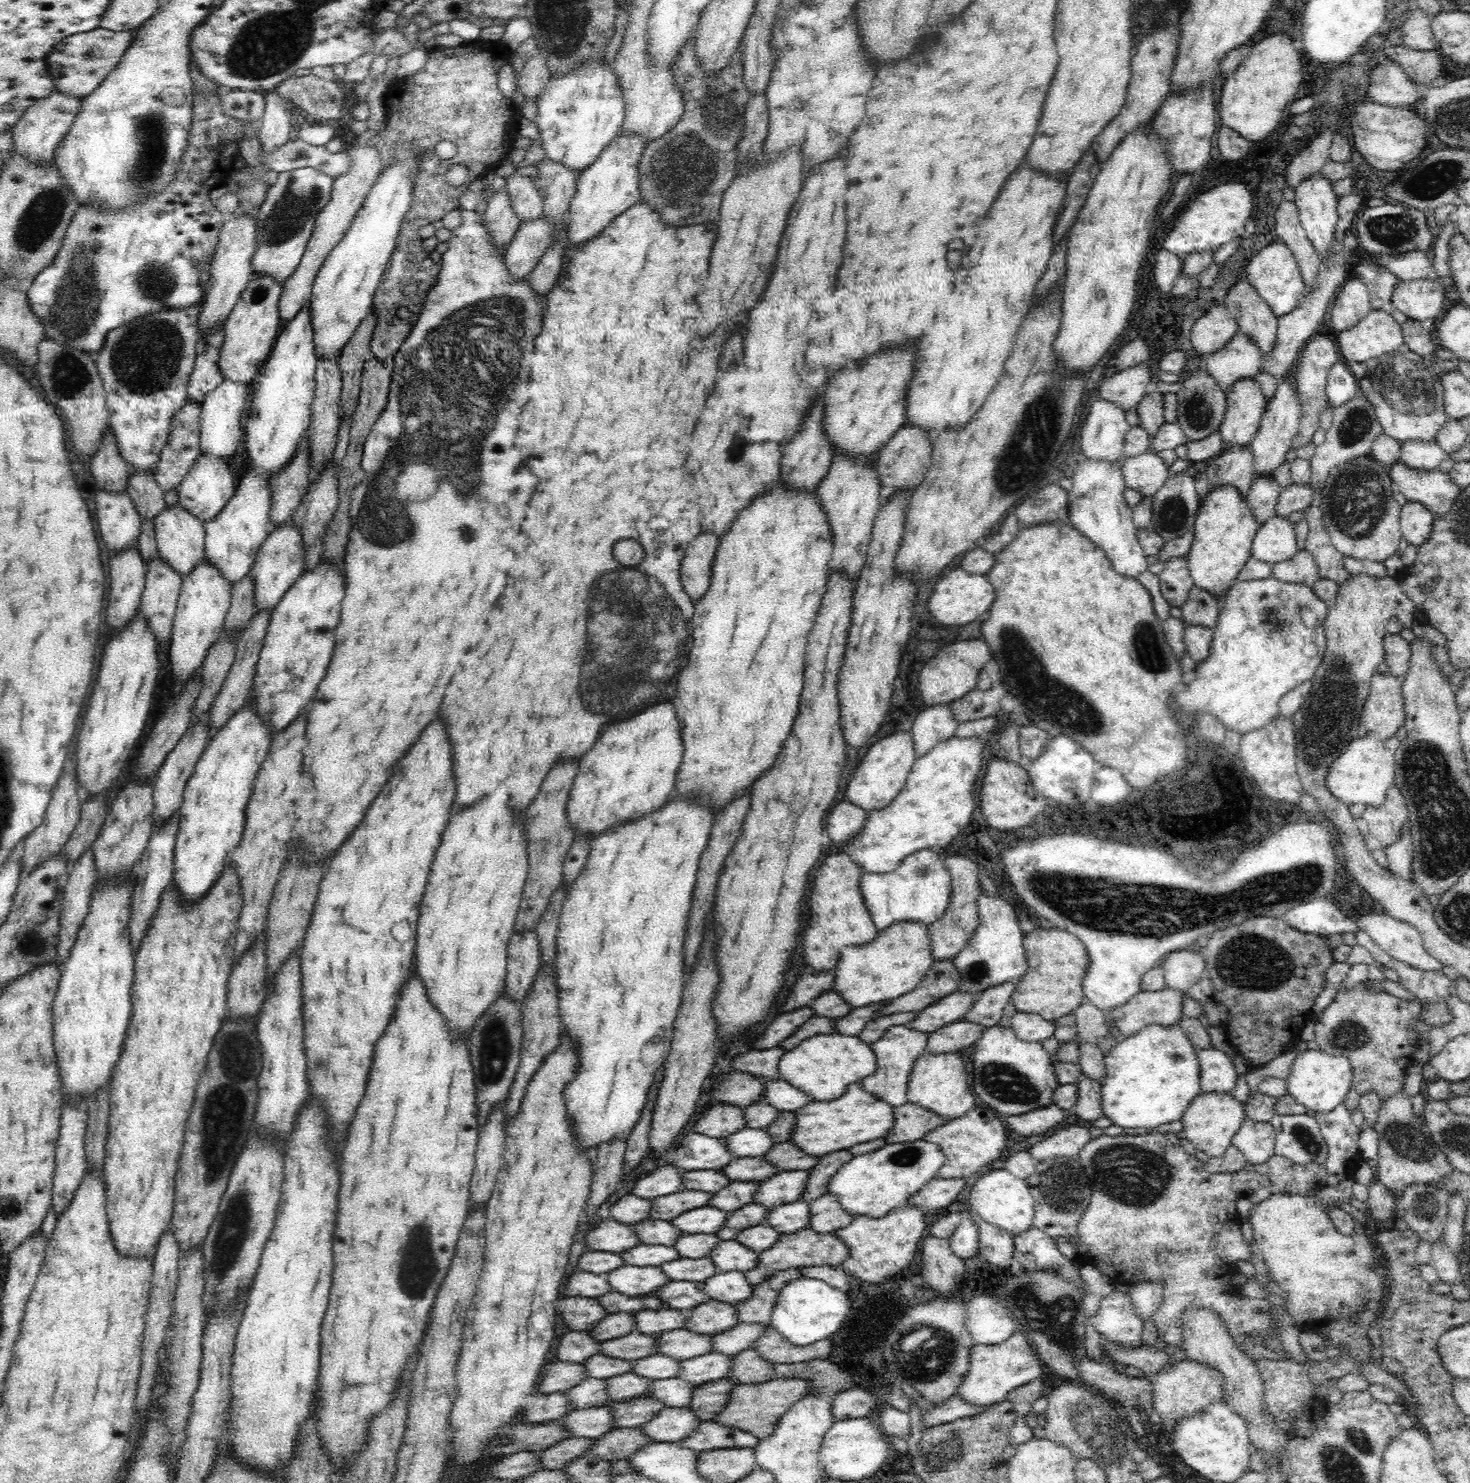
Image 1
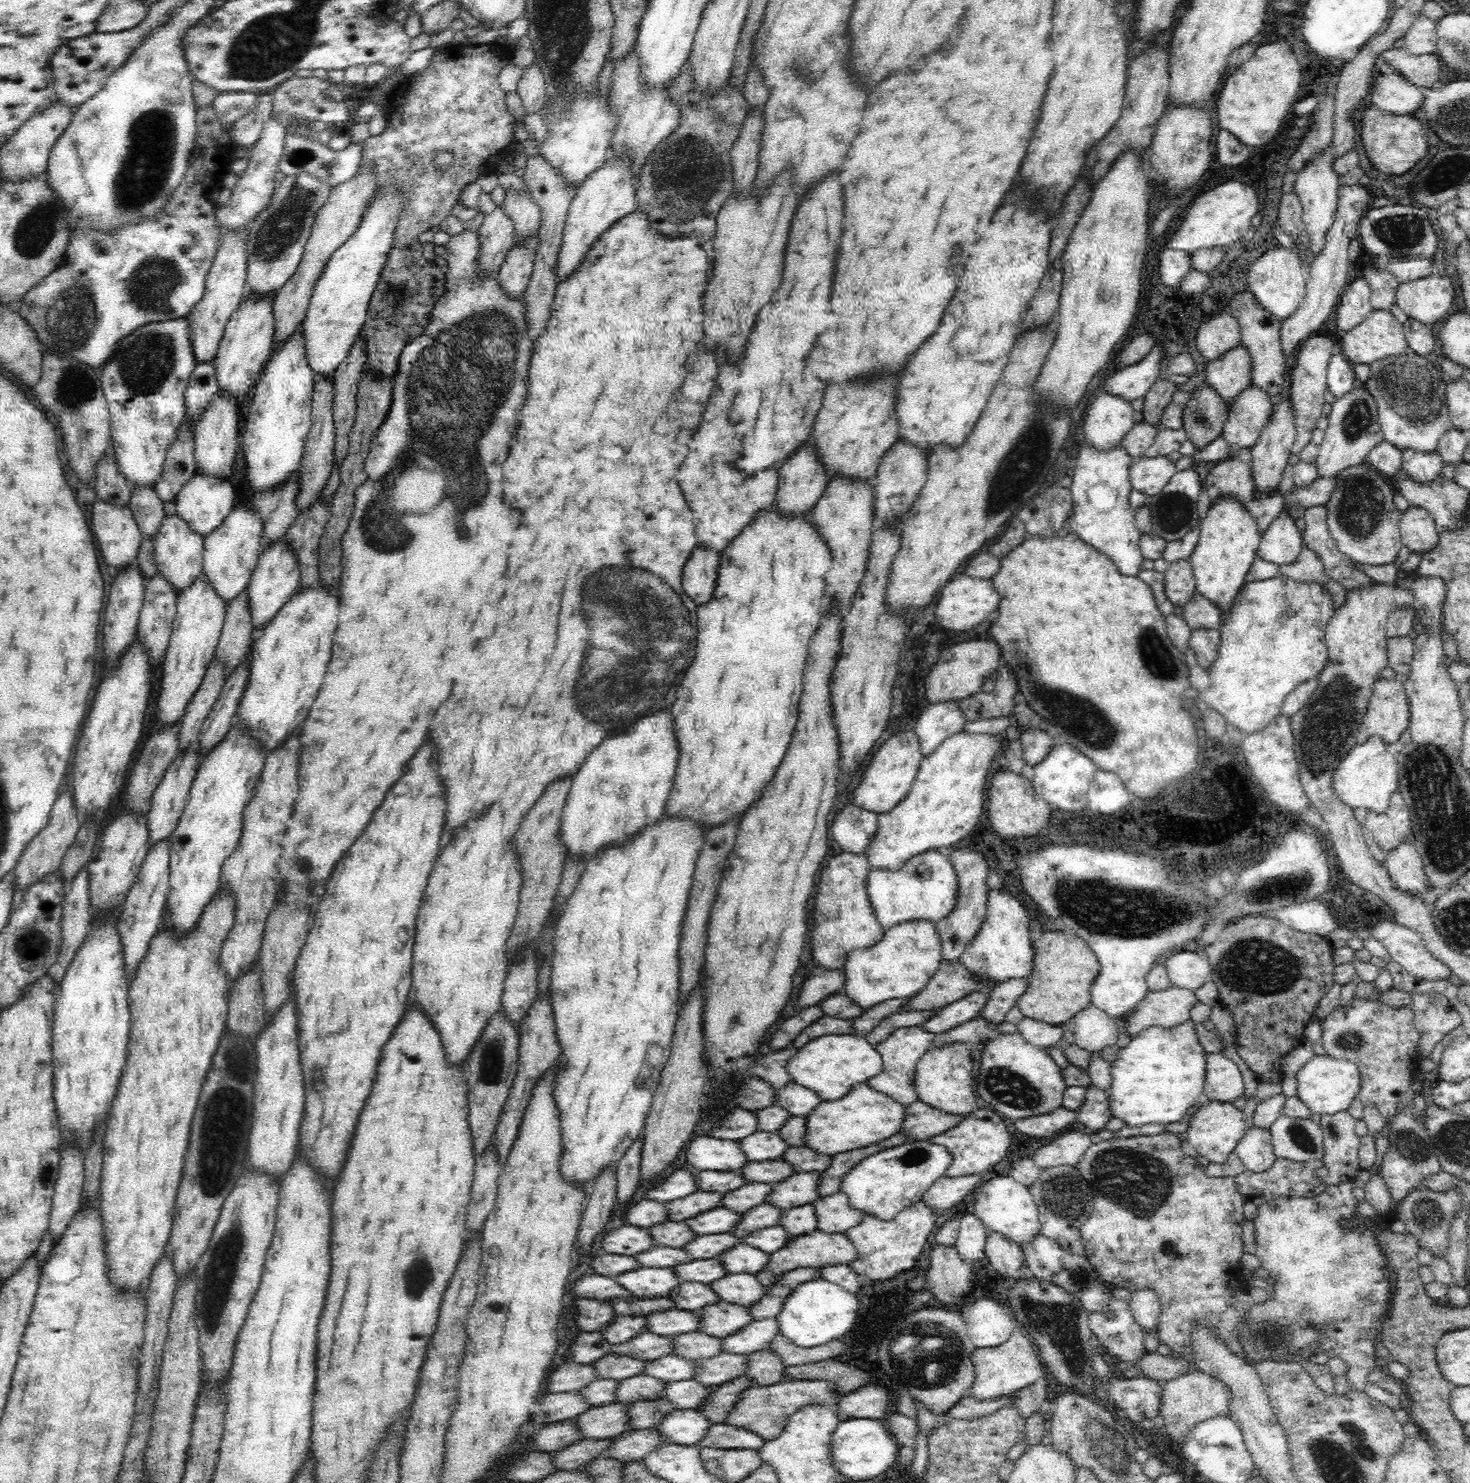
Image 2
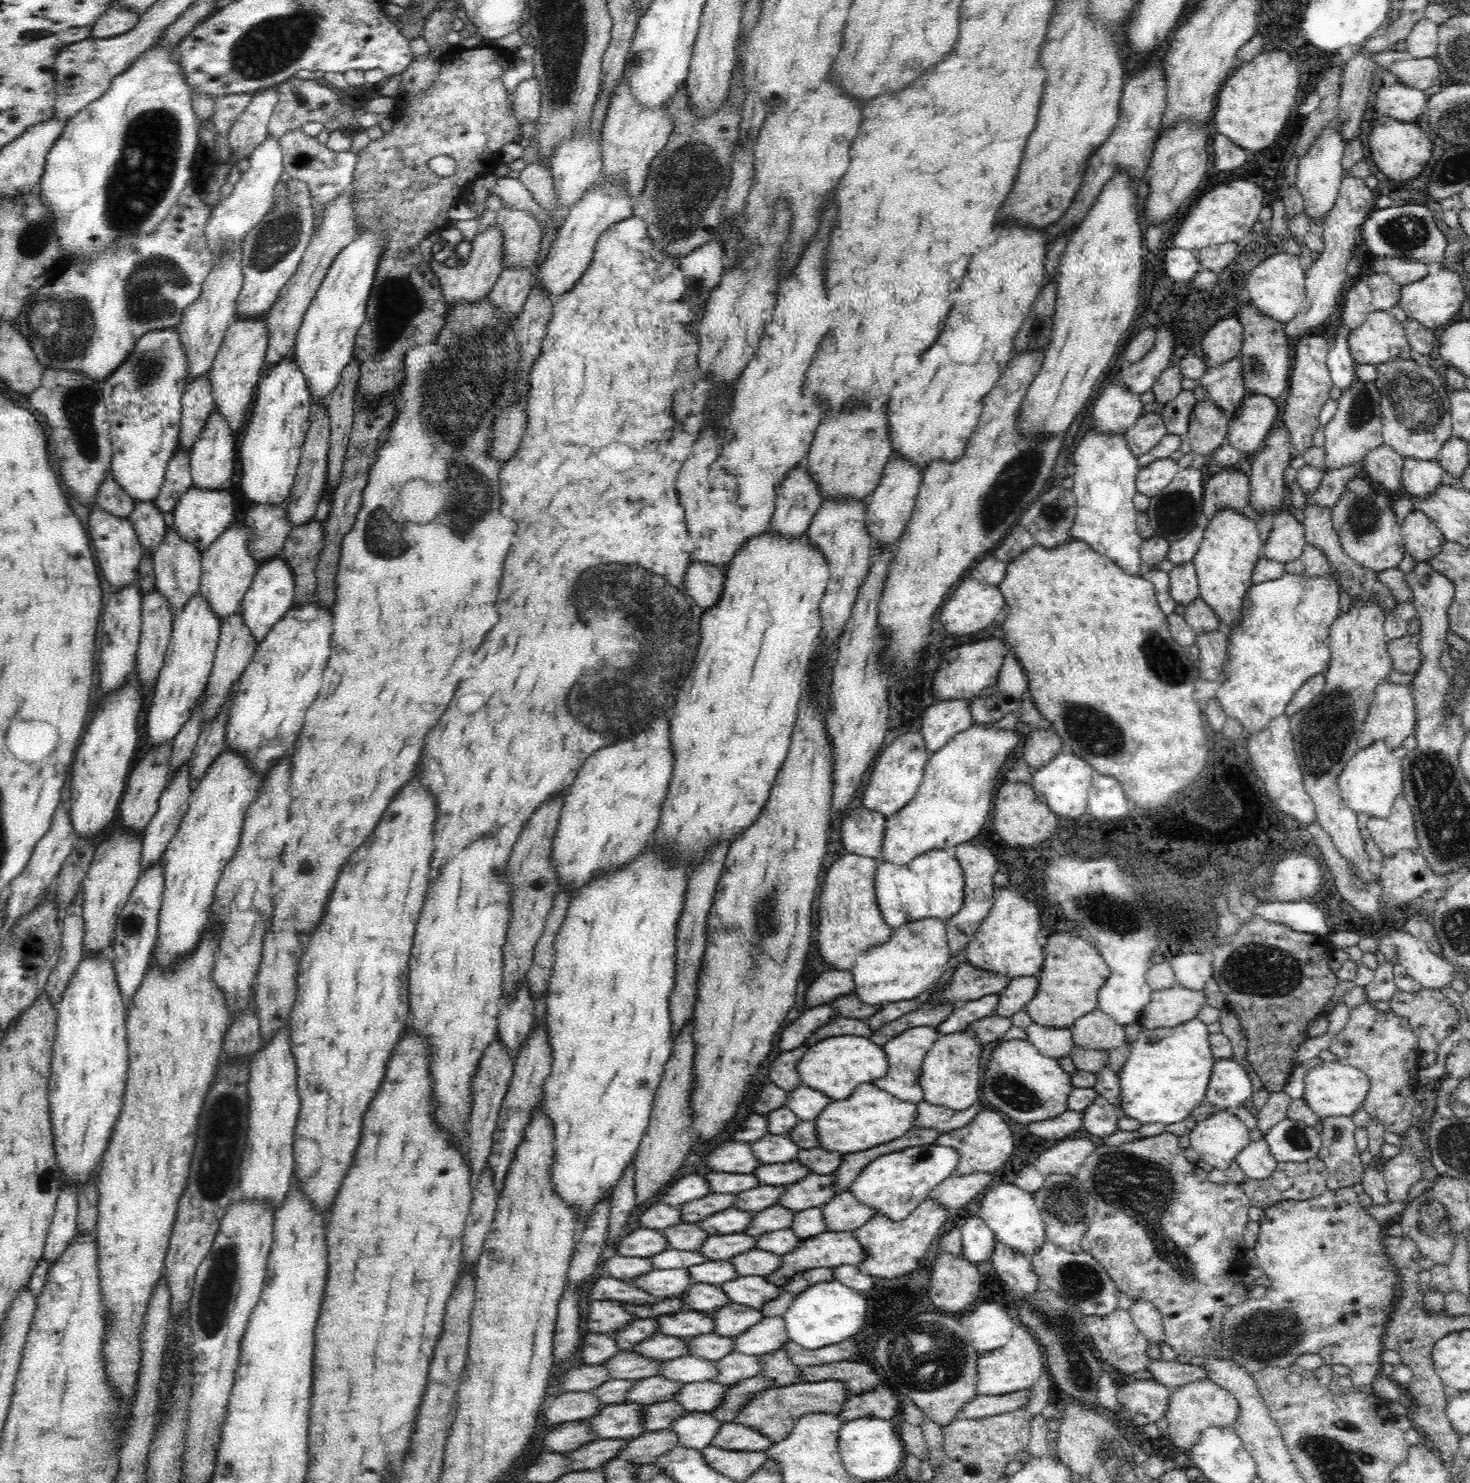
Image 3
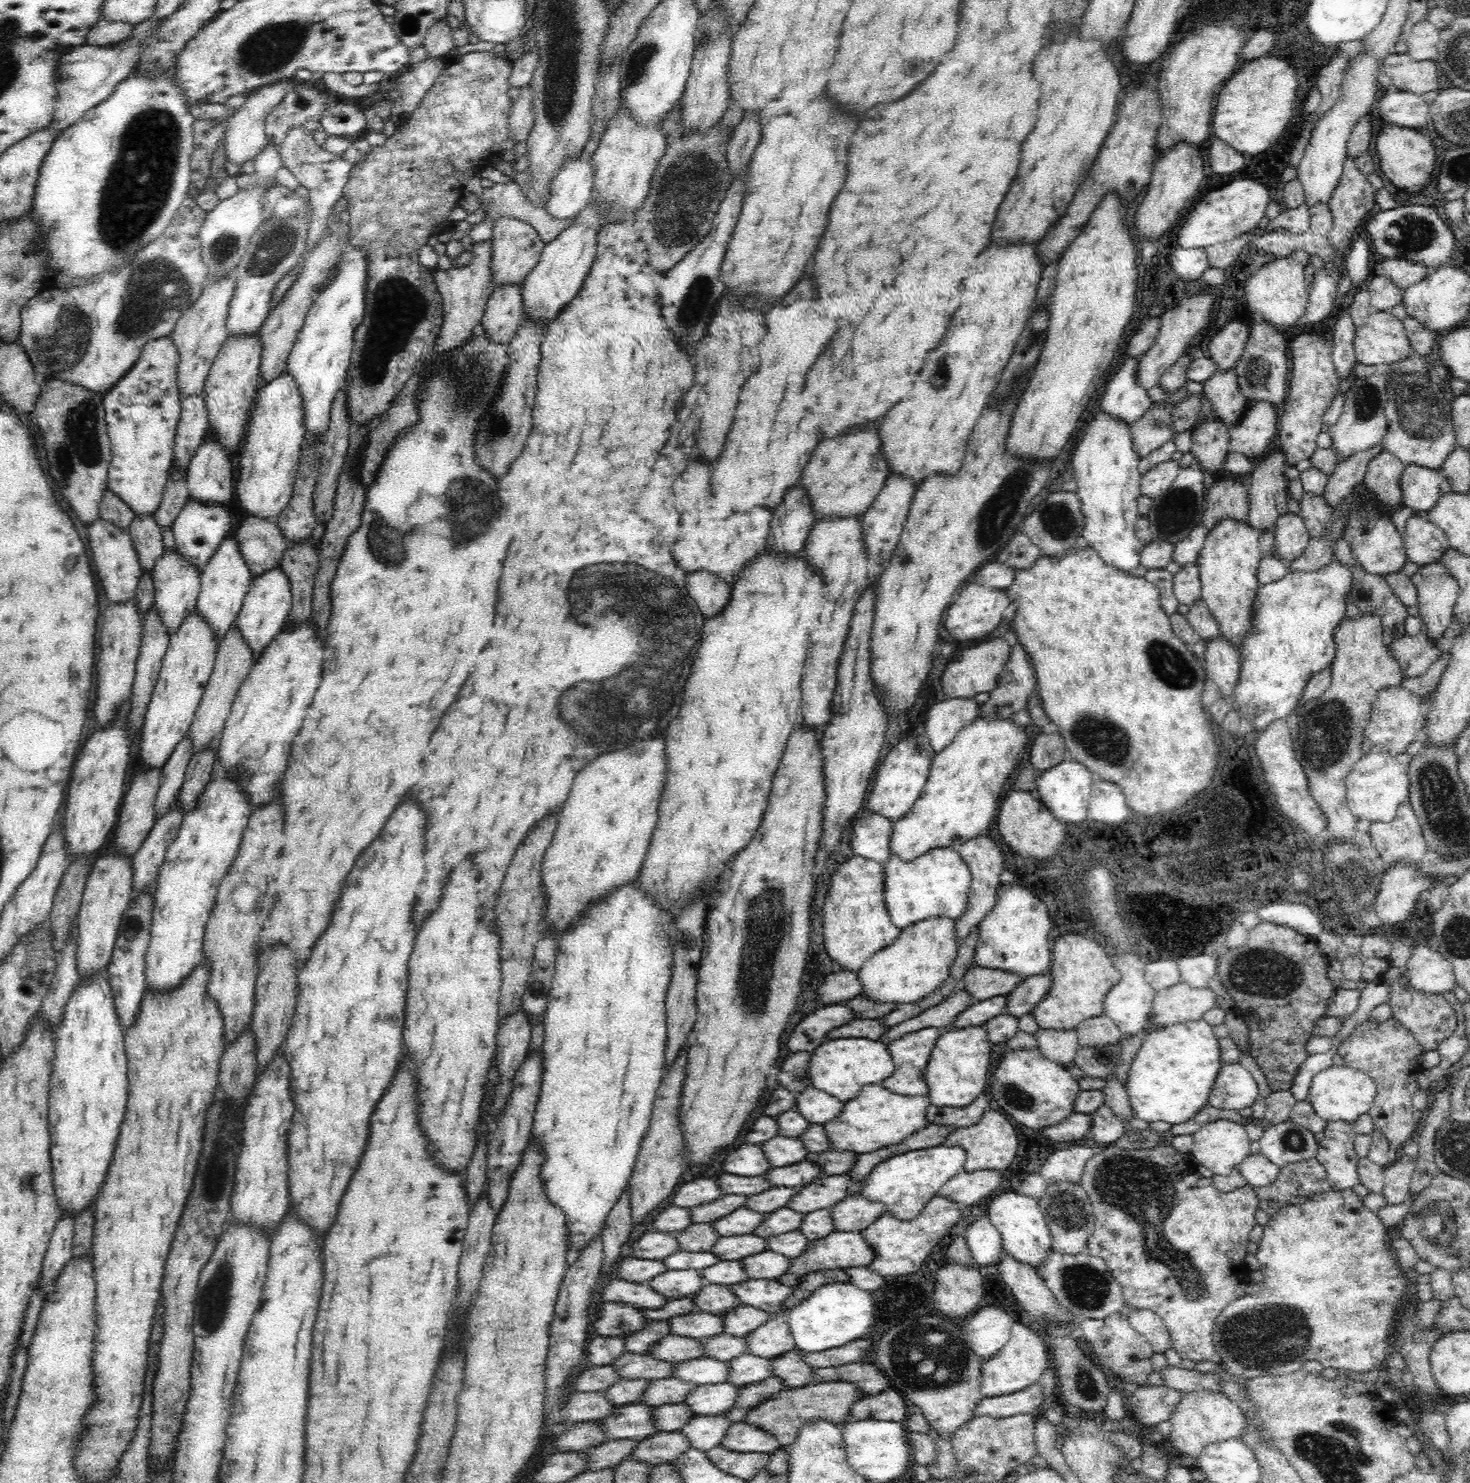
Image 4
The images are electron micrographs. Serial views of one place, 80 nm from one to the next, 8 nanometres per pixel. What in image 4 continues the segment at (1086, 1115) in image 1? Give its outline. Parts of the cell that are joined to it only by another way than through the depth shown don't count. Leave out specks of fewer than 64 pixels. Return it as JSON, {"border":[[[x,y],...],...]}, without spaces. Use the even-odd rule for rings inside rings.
{"border":[[[1106,1103],[1100,1105],[1100,1108],[1089,1116],[1091,1137],[1098,1142],[1099,1147],[1112,1145],[1126,1130],[1126,1124],[1114,1114]]]}

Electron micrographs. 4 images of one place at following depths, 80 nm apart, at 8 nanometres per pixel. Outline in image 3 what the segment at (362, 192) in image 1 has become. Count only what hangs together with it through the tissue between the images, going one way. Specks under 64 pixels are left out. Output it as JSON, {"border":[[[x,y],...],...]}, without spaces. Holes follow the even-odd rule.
{"border":[[[348,185],[336,198],[333,198],[315,216],[315,231],[306,247],[299,267],[288,279],[288,282],[280,290],[278,298],[269,308],[266,314],[266,327],[268,327],[269,340],[266,354],[266,371],[272,366],[278,366],[280,360],[284,360],[293,352],[299,326],[302,324],[305,312],[310,306],[316,291],[320,288],[322,279],[326,276],[332,261],[336,255],[353,241],[356,235],[356,213],[354,213],[354,193],[352,186]]]}

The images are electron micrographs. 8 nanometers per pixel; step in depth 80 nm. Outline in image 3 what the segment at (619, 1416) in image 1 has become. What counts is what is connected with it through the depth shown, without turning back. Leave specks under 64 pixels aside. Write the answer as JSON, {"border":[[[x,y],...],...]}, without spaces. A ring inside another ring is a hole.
{"border":[[[674,1399],[654,1404],[643,1404],[642,1418],[646,1431],[669,1430],[672,1422],[686,1414],[686,1409]]]}

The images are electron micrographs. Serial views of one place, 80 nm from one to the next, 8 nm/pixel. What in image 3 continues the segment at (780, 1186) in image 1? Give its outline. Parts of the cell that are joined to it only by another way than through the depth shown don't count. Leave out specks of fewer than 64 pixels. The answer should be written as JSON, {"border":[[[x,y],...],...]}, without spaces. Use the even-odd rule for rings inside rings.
{"border":[[[810,1172],[802,1180],[787,1184],[777,1204],[794,1212],[821,1207],[830,1202],[834,1195],[840,1193],[833,1187],[834,1181],[833,1174]]]}

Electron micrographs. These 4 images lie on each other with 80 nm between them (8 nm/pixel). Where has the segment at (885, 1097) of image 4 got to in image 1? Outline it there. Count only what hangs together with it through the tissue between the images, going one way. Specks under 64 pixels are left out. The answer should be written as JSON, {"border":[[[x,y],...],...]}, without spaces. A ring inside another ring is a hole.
{"border":[[[858,1083],[848,1085],[840,1098],[832,1099],[830,1102],[810,1101],[793,1113],[790,1141],[808,1156],[821,1157],[863,1142],[883,1138],[894,1124],[894,1106],[870,1094]]]}

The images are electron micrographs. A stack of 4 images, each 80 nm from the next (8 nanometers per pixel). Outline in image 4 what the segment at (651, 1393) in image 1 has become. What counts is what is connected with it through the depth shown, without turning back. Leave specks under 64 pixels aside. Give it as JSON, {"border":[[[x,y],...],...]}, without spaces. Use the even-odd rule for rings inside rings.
{"border":[[[728,1382],[695,1385],[685,1398],[685,1403],[700,1415],[718,1416],[726,1414],[735,1403],[738,1391],[738,1386]]]}

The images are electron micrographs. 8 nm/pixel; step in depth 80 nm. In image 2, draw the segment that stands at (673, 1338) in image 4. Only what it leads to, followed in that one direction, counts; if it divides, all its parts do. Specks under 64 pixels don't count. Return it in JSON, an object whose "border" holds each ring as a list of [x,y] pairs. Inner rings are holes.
{"border":[[[644,1332],[644,1334],[638,1334],[638,1336],[629,1341],[613,1344],[611,1346],[611,1354],[646,1362],[672,1356],[674,1352],[671,1337]]]}

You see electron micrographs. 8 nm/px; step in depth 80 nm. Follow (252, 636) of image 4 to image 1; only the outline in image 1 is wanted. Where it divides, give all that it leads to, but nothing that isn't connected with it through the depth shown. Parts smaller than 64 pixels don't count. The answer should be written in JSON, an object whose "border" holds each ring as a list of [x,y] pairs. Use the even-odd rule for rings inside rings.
{"border":[[[286,521],[275,526],[260,546],[256,560],[252,565],[252,581],[254,581],[254,602],[256,611],[273,608],[282,600],[284,593],[296,582],[304,572],[304,541],[300,529],[294,521]]]}

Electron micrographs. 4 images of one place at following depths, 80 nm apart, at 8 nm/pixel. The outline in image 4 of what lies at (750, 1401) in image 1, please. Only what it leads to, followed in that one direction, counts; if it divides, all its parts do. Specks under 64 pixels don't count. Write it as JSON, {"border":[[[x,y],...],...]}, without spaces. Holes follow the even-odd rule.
{"border":[[[820,1382],[800,1387],[782,1389],[758,1406],[752,1407],[744,1417],[743,1422],[756,1426],[768,1435],[774,1437],[782,1446],[789,1445],[796,1440],[805,1422],[818,1419],[828,1419],[842,1428],[850,1422],[851,1406],[864,1396],[863,1392],[852,1382]]]}

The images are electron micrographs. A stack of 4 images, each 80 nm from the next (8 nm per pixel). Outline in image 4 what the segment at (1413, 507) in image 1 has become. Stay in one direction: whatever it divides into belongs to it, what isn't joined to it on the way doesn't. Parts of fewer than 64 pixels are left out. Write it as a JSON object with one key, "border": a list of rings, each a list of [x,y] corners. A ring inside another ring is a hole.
{"border":[[[1413,514],[1405,524],[1403,543],[1408,559],[1418,566],[1431,566],[1438,562],[1450,547],[1448,535],[1425,516]]]}

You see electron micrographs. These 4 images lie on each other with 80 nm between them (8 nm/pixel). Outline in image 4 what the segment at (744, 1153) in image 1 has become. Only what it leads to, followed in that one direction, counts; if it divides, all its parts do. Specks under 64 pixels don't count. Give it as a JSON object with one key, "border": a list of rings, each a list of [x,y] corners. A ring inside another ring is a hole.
{"border":[[[782,1135],[770,1137],[759,1147],[764,1151],[772,1167],[790,1166],[807,1158],[807,1150],[798,1138]]]}

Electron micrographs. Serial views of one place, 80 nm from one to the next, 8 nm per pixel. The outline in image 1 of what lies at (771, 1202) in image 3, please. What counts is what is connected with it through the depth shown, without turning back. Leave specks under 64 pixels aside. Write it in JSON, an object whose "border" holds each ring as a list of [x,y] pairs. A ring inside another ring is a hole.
{"border":[[[730,1181],[725,1187],[717,1190],[709,1198],[711,1207],[718,1207],[725,1212],[738,1210],[742,1206],[754,1203],[754,1193],[757,1189],[756,1182]]]}

